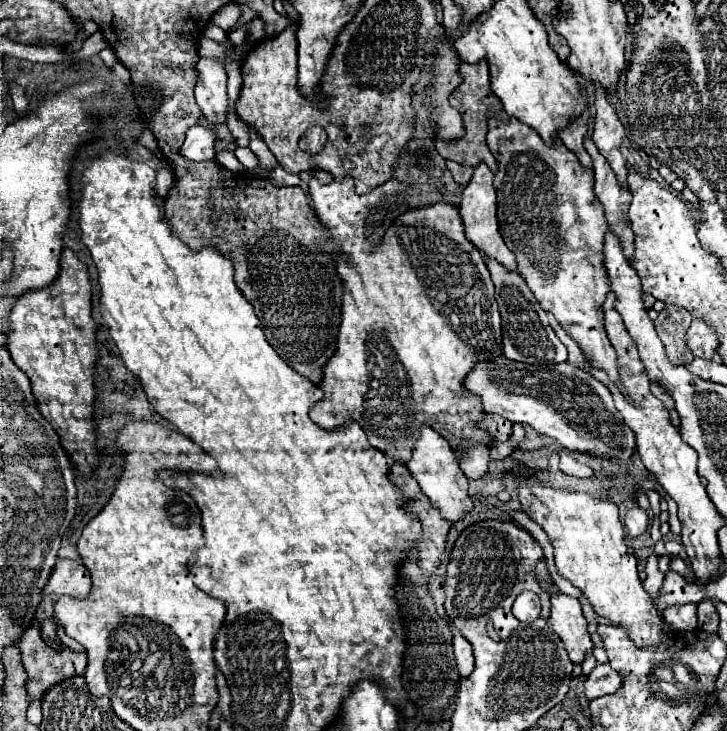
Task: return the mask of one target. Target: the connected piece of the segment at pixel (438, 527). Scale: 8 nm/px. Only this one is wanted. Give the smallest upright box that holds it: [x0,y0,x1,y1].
[407,493,451,575]

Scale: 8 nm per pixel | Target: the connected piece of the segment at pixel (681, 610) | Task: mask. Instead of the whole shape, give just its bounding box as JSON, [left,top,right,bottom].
[663,603,697,631]

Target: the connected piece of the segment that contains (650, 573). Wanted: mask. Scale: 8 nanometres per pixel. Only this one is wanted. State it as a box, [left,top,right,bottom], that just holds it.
[642,554,664,598]

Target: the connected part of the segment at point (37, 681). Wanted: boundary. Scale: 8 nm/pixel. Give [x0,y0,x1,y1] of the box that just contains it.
[15,623,87,699]

